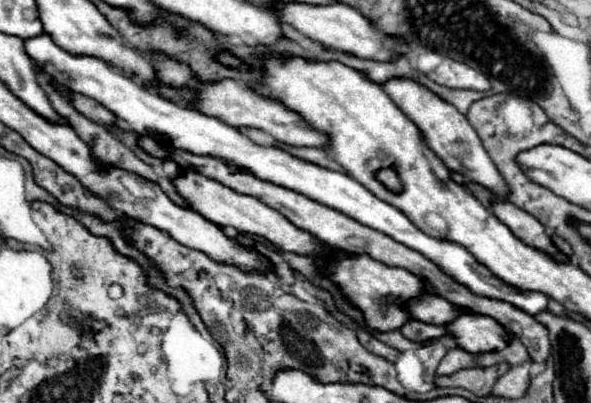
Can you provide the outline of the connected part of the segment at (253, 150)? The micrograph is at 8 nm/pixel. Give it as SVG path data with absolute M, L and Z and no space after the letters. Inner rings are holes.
M42 33L40 37L32 37L24 41L24 49L28 49L28 55L32 61L36 61L56 83L64 85L66 89L86 95L100 105L104 105L108 111L116 113L118 119L126 121L130 129L138 135L154 135L156 141L162 145L170 145L174 149L212 149L212 153L228 153L228 163L234 163L236 167L260 177L262 181L270 181L274 185L288 187L292 191L298 191L322 205L328 205L362 225L368 225L372 229L378 229L392 239L408 245L410 249L422 253L424 257L432 259L436 265L440 265L448 275L452 275L456 281L472 289L476 295L484 295L490 299L502 299L518 309L526 311L528 315L536 315L546 309L548 297L540 291L520 291L508 283L504 283L500 277L496 277L488 267L478 263L474 255L470 255L462 245L452 243L452 241L440 241L432 239L426 233L422 233L412 221L394 205L378 199L372 195L364 185L358 181L352 181L346 173L338 173L326 167L320 167L316 163L304 161L300 157L294 157L286 153L280 147L264 147L254 141L250 141L240 129L224 125L224 121L216 117L202 115L200 111L186 107L186 105L176 105L176 101L168 101L166 97L160 97L156 91L150 91L148 87L140 85L140 81L126 77L124 71L112 69L106 61L100 61L98 57L76 57L64 49L60 49L48 33Z

